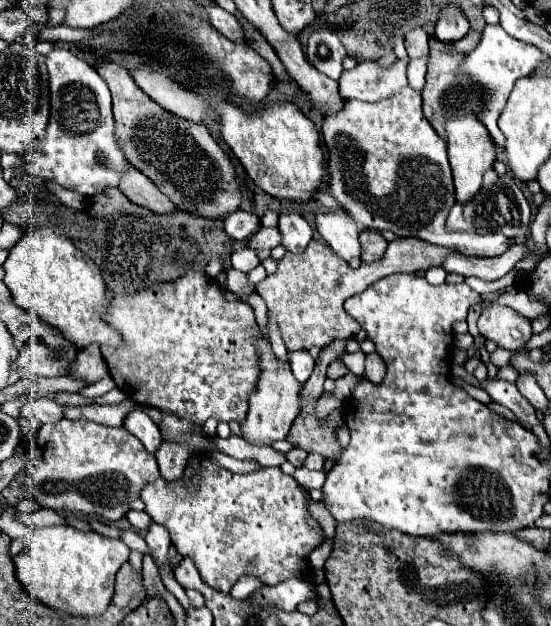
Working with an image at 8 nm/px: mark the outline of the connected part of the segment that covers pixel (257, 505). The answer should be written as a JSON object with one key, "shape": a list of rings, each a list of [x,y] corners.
{"shape":[[[193,455],[179,481],[165,483],[163,479],[157,479],[151,485],[145,485],[141,499],[149,517],[169,529],[171,543],[177,547],[177,551],[193,557],[201,579],[221,593],[229,593],[243,575],[257,577],[267,585],[275,585],[291,577],[299,577],[307,583],[311,581],[311,567],[307,559],[309,553],[325,541],[325,535],[317,533],[307,523],[307,493],[279,467],[267,467],[249,475],[235,475],[223,467],[217,467],[215,463],[209,463],[205,455]]]}

